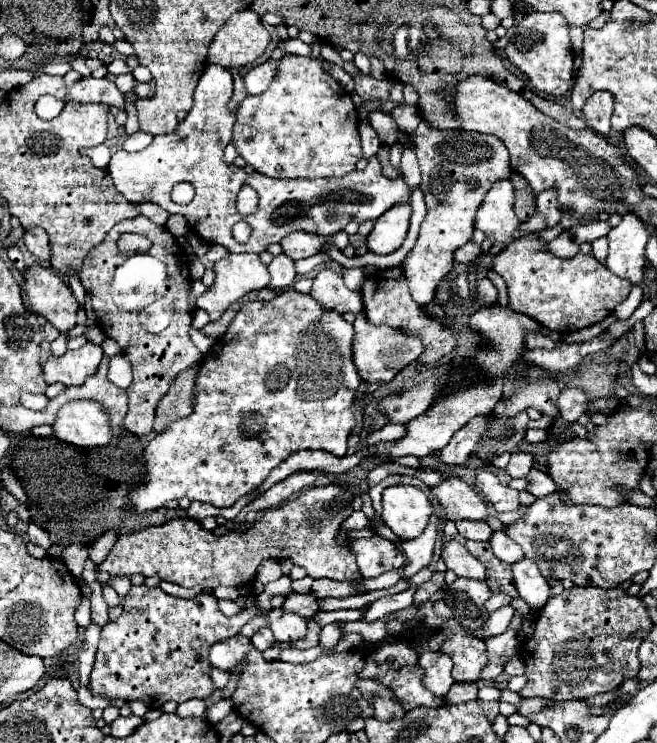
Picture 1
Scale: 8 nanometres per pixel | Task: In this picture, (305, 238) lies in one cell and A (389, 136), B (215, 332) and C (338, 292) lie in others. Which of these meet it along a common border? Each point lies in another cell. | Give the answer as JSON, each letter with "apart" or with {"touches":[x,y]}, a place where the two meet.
{"A":"apart","B":"apart","C":"apart"}

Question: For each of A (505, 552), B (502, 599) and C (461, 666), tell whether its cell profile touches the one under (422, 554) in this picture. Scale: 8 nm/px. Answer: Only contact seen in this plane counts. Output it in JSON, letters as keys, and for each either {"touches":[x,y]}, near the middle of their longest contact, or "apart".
{"A":"apart","B":"apart","C":"apart"}

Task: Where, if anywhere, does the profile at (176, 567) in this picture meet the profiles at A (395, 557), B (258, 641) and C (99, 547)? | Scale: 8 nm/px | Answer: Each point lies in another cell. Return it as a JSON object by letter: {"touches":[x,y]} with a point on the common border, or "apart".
{"A":{"touches":[356,559]},"B":"apart","C":{"touches":[109,551]}}

